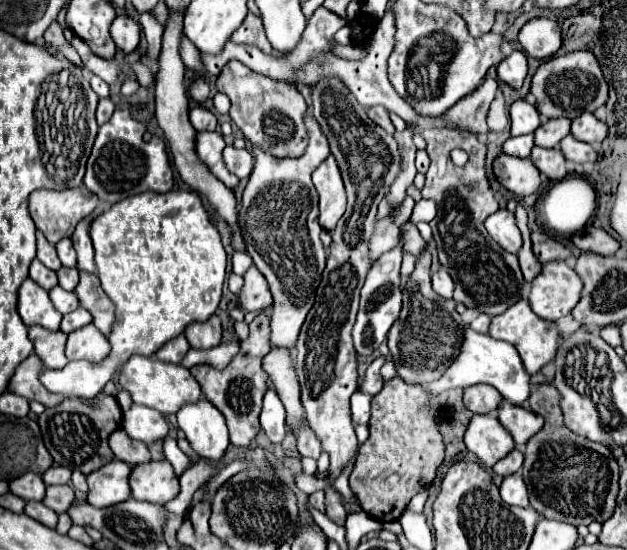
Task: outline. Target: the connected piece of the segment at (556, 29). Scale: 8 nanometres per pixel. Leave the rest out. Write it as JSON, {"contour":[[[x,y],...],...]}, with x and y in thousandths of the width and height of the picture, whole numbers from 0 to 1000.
{"contour":[[[845,35],[826,60],[826,75],[839,100],[852,107],[874,107],[896,85],[893,45],[880,35]]]}

